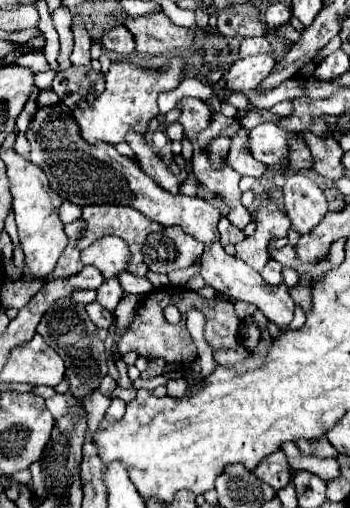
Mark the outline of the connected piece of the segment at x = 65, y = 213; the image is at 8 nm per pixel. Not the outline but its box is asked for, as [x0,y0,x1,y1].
[59,200,81,224]

